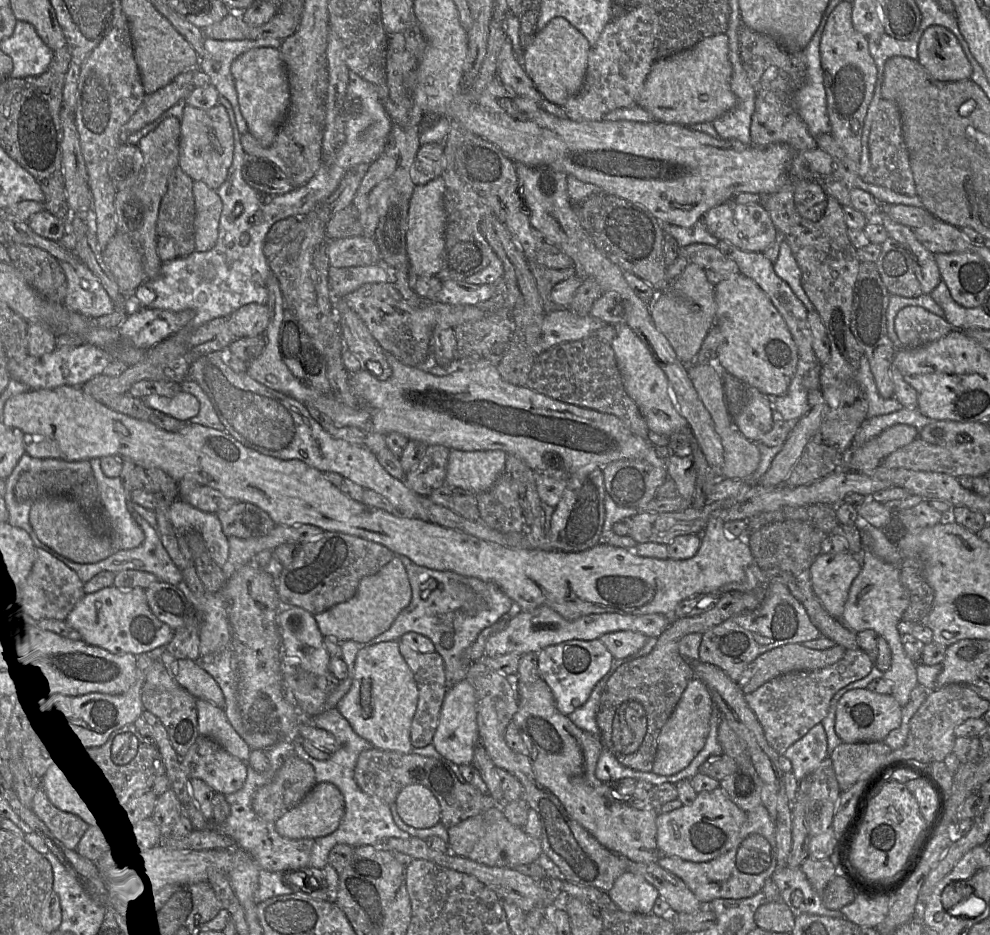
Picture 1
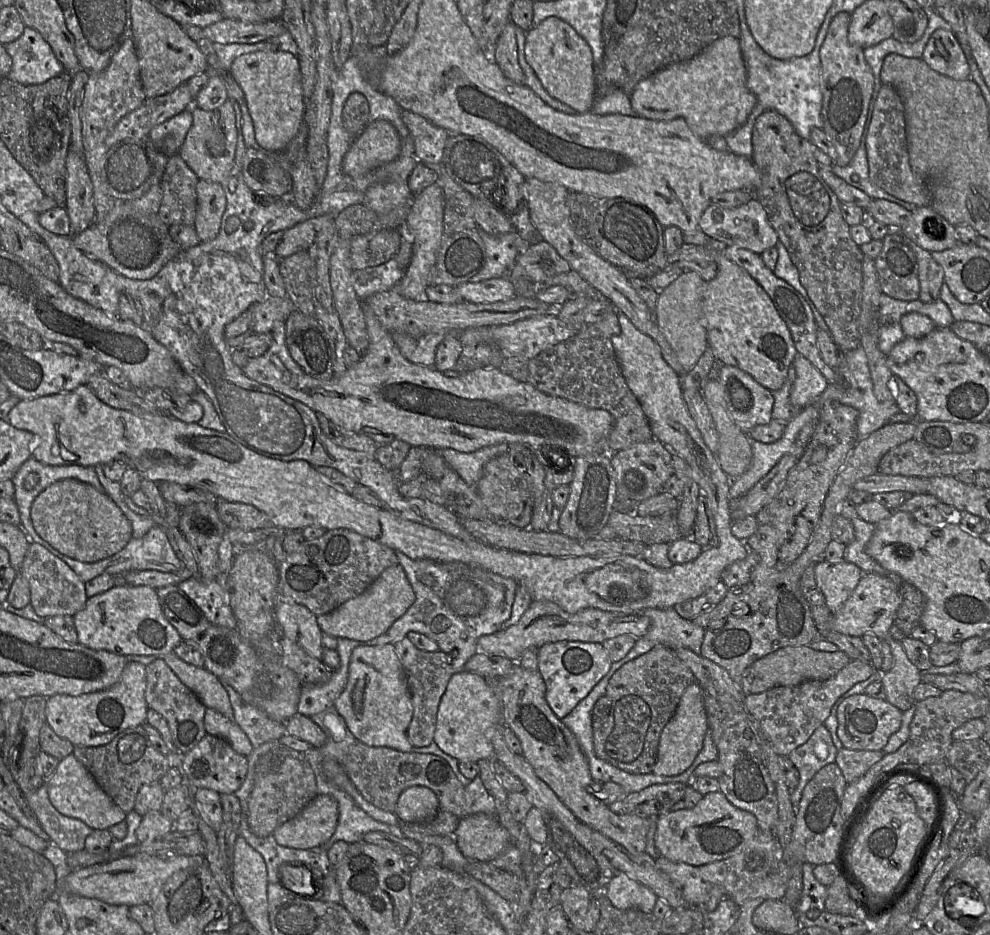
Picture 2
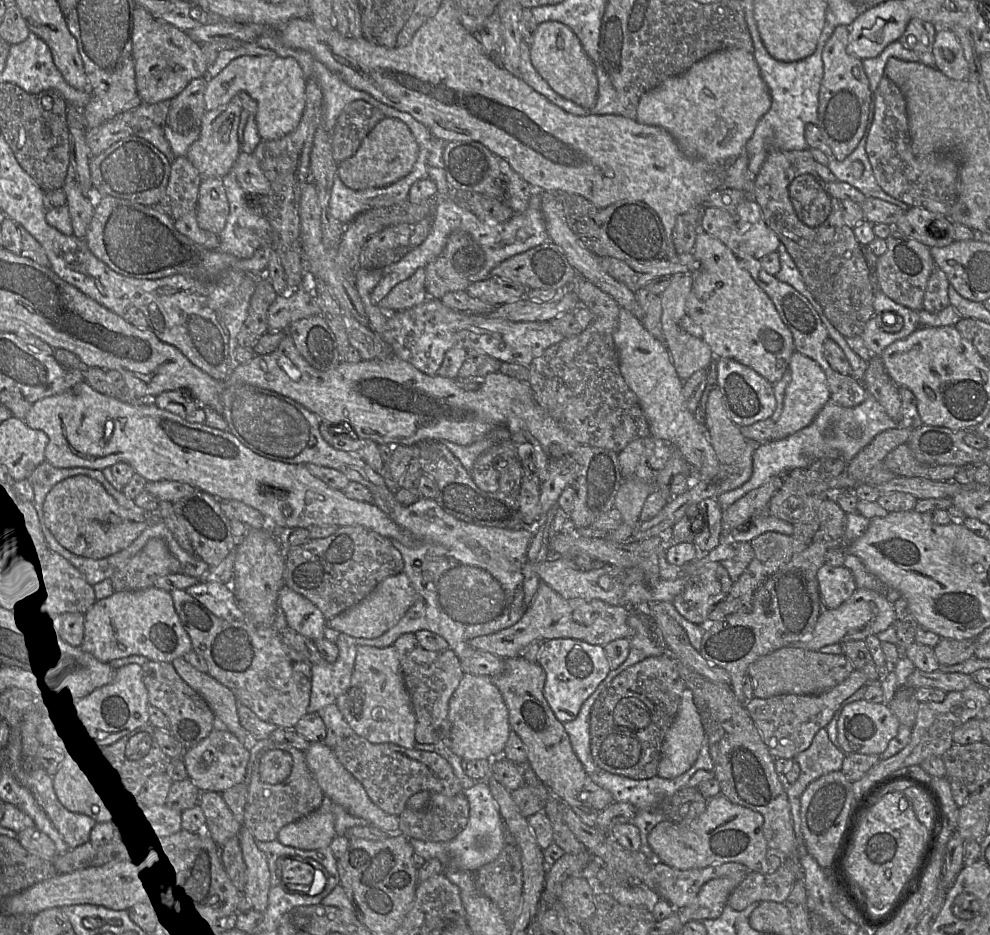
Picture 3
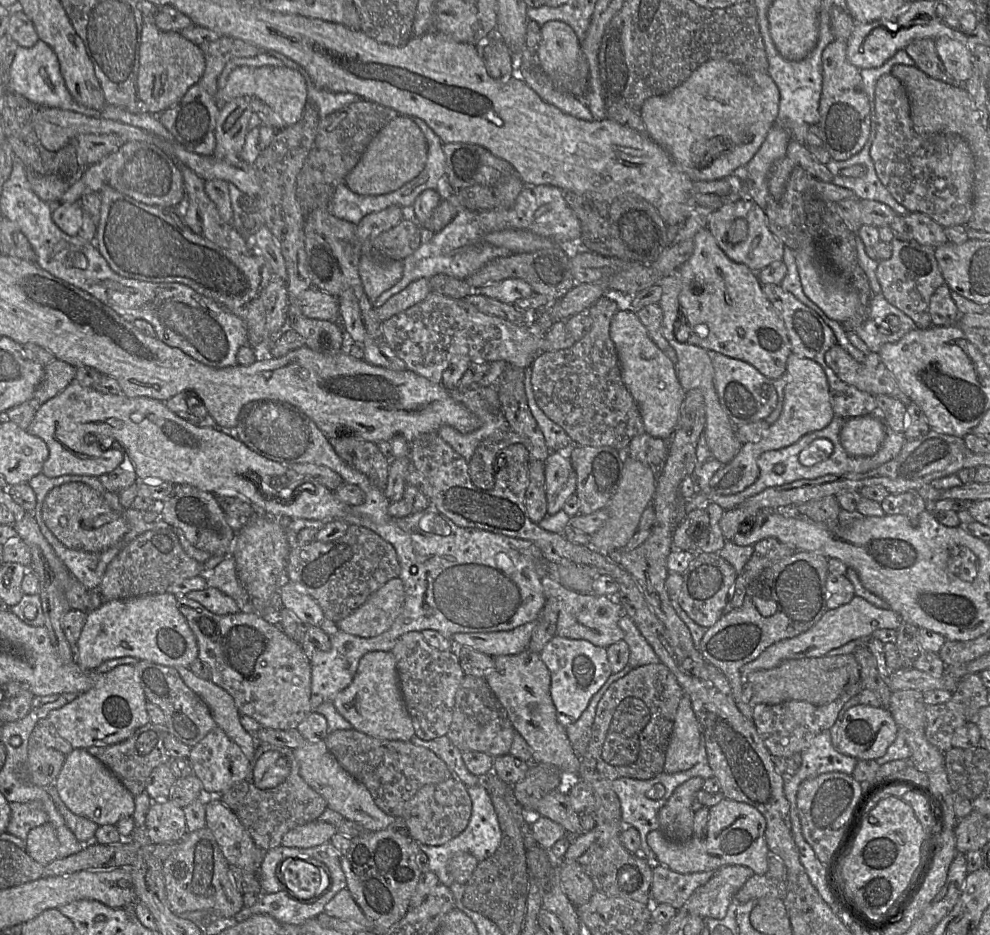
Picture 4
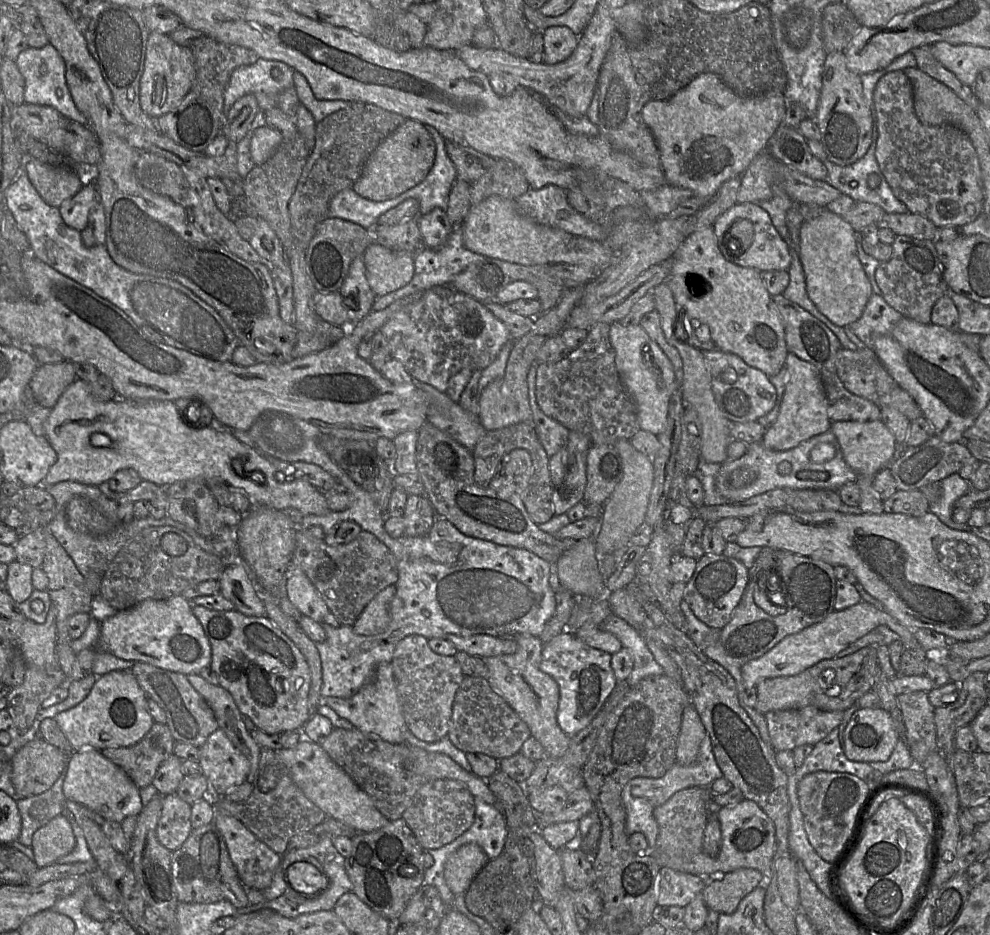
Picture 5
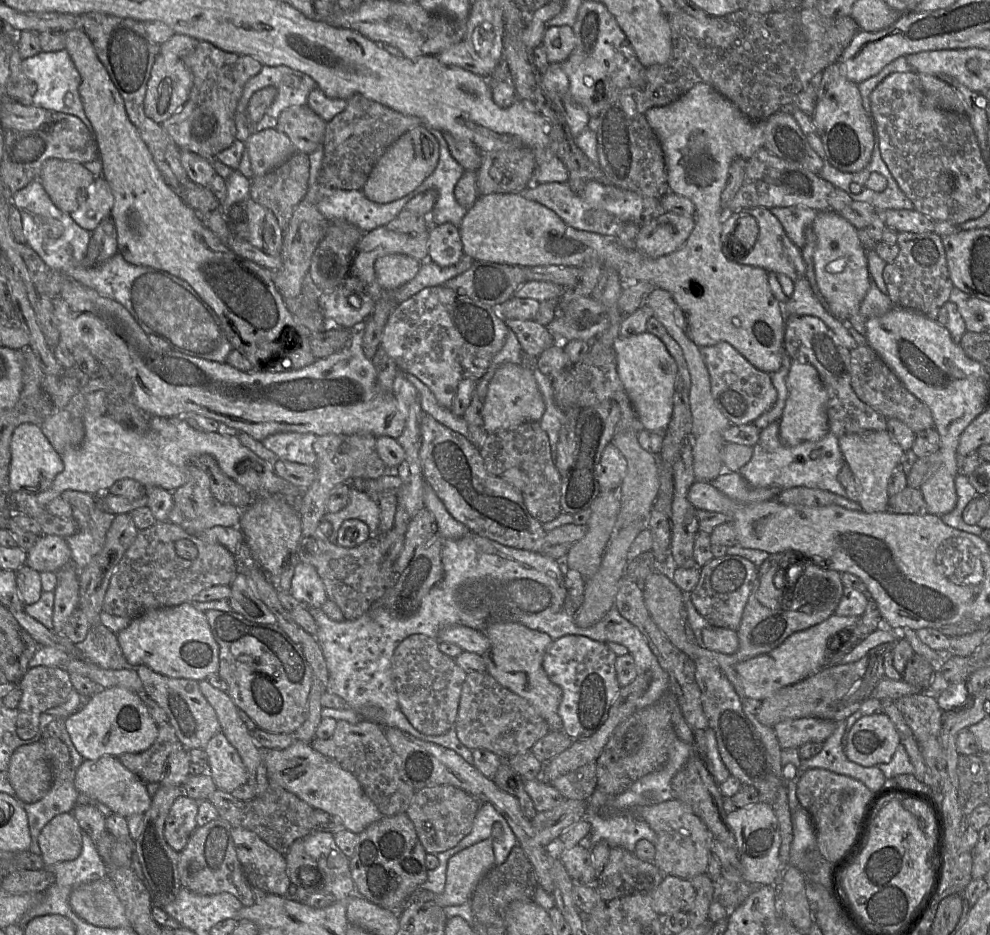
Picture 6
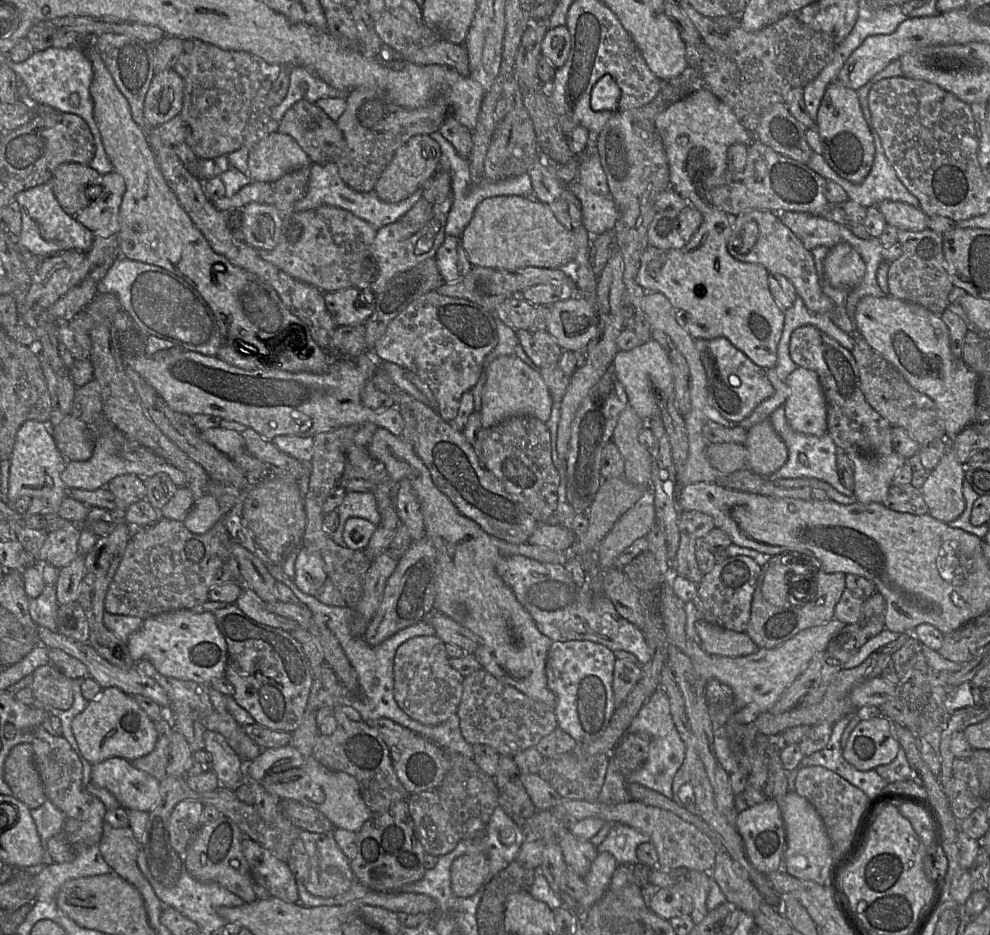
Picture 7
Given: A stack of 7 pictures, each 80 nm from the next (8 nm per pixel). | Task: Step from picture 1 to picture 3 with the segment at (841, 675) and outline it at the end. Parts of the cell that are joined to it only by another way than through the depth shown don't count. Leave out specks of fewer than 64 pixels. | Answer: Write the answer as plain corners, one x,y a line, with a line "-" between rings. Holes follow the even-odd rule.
854,669
840,684
817,695
782,694
771,698
753,697
744,705
774,758
793,759
809,748
815,734
832,720
839,706
858,689
866,685
867,677

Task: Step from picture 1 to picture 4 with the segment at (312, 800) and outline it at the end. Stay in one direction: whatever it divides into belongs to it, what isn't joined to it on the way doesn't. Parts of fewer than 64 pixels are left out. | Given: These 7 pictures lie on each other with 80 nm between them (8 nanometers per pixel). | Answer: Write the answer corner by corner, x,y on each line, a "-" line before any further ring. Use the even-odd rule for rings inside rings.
319,820
295,827
288,831
281,840
281,845
295,848
310,848
330,842
336,828

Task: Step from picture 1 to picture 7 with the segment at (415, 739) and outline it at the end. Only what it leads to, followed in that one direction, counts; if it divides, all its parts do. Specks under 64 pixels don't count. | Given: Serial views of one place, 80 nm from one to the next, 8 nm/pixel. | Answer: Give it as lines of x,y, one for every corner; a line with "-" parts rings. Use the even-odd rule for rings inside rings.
416,636
401,644
394,656
394,696
410,718
435,726
456,714
463,693
464,676
452,668
445,643
434,636

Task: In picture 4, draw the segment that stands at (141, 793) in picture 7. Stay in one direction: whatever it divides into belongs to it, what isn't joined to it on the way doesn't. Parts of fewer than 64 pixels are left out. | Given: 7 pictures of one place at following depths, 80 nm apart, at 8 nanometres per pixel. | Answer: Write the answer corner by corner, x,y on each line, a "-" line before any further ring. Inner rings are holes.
73,749
66,755
53,786
71,812
99,826
116,825
119,820
132,816
135,810
135,797
103,763
89,754
86,749

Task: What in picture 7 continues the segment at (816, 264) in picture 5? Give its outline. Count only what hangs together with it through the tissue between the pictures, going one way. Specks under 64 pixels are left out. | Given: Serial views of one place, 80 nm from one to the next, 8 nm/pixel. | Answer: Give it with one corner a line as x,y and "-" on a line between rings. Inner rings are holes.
841,242
828,249
824,260
824,275
832,287
852,290
865,274
866,264
850,244

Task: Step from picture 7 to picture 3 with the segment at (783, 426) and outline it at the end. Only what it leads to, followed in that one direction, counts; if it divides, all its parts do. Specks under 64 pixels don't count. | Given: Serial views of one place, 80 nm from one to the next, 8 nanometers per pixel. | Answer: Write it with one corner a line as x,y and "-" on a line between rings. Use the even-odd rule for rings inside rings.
868,391
865,400
854,407
843,407
830,399
805,428
784,439
760,443
753,453
751,478
742,486
719,495
716,500
722,509
725,509
751,490
763,485
771,477
784,476
797,468
809,468
820,459
840,458
848,463
879,433
899,425

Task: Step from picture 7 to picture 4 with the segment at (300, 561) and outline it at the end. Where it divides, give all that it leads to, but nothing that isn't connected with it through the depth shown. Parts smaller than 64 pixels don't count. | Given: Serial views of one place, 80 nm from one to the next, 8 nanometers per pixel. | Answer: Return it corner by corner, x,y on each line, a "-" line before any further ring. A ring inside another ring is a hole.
282,580
280,595
283,607
291,610
304,624
320,627
325,617
311,596
300,592
290,580
287,583

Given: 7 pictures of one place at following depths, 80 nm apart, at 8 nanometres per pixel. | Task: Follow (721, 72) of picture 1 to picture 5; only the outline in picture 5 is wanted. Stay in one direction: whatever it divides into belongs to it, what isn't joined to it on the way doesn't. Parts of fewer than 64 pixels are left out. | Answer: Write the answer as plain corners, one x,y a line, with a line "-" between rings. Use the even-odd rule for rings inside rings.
702,73
671,98
649,101
642,108
642,118
657,142
666,184
692,190
695,197
704,204
725,181
741,176
755,156
767,150
768,142
783,122
785,113
786,100
783,93
768,92
759,96
742,97
713,73

